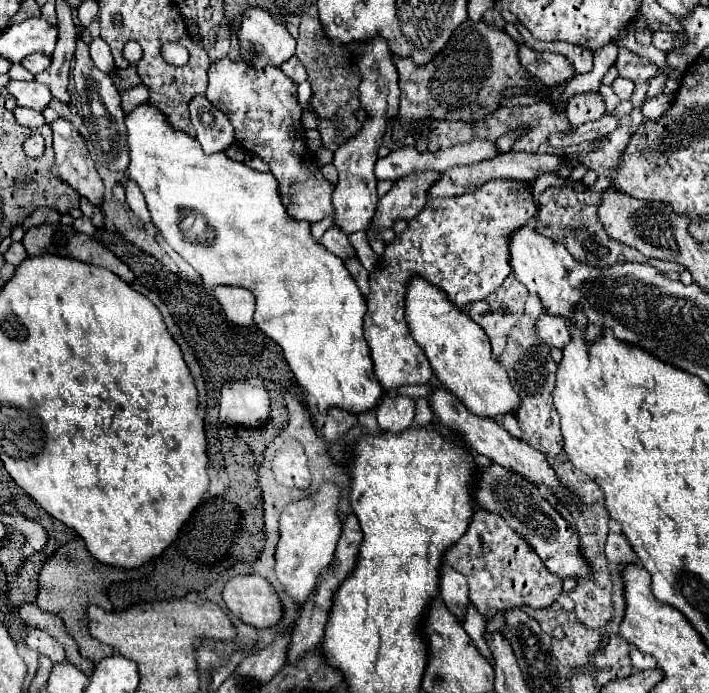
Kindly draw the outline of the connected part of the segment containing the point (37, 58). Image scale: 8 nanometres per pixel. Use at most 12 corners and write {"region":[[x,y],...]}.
{"region":[[42,53],[28,55],[22,65],[30,73],[40,73],[50,65]]}

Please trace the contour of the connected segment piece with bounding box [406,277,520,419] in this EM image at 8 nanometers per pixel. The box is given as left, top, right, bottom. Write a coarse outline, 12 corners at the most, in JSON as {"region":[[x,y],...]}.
{"region":[[424,277],[406,321],[438,381],[472,413],[520,399],[480,325]]}

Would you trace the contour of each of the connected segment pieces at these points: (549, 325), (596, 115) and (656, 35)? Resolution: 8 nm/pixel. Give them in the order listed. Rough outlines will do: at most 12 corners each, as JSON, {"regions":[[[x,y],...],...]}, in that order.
{"regions":[[[542,313],[534,323],[540,341],[562,349],[570,341],[562,317]],[[598,91],[574,95],[566,103],[572,127],[602,119],[606,103]],[[666,31],[652,33],[652,45],[664,53],[678,47],[680,37]]]}

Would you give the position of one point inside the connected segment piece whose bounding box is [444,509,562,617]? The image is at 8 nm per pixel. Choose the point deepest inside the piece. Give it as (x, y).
(502, 571)

